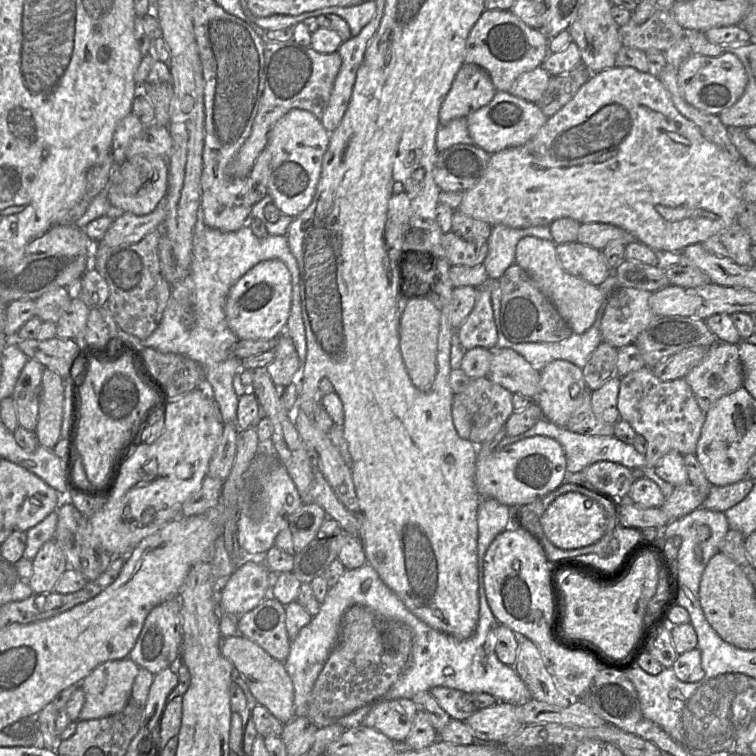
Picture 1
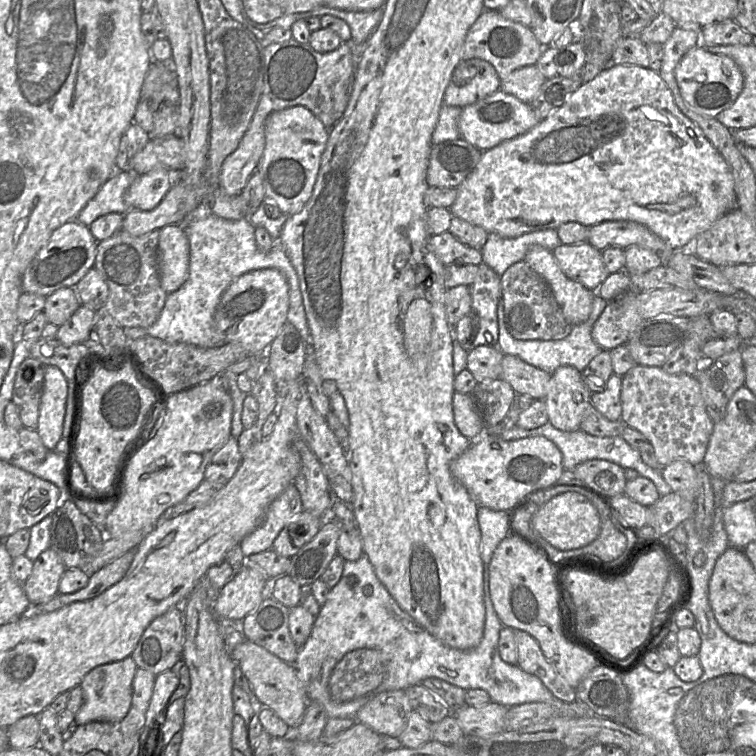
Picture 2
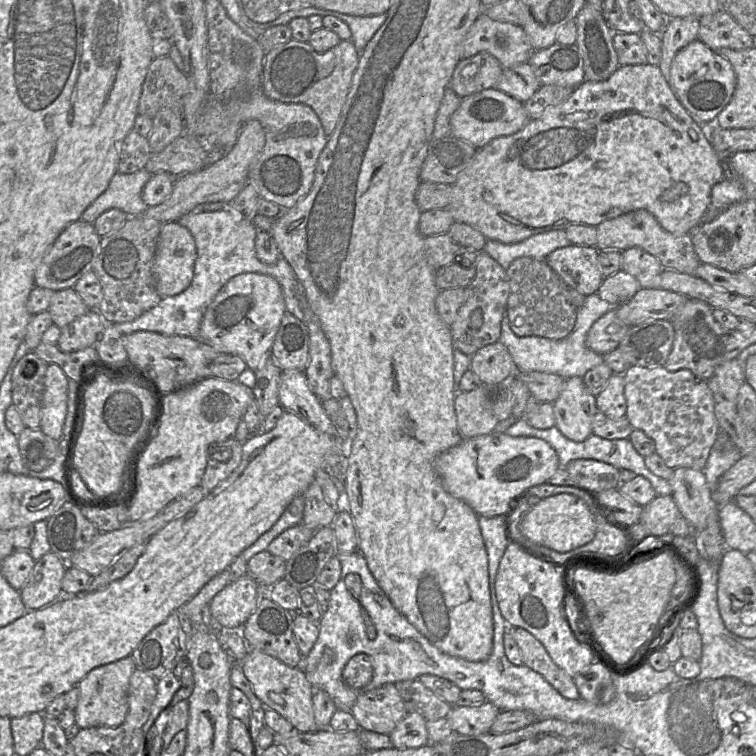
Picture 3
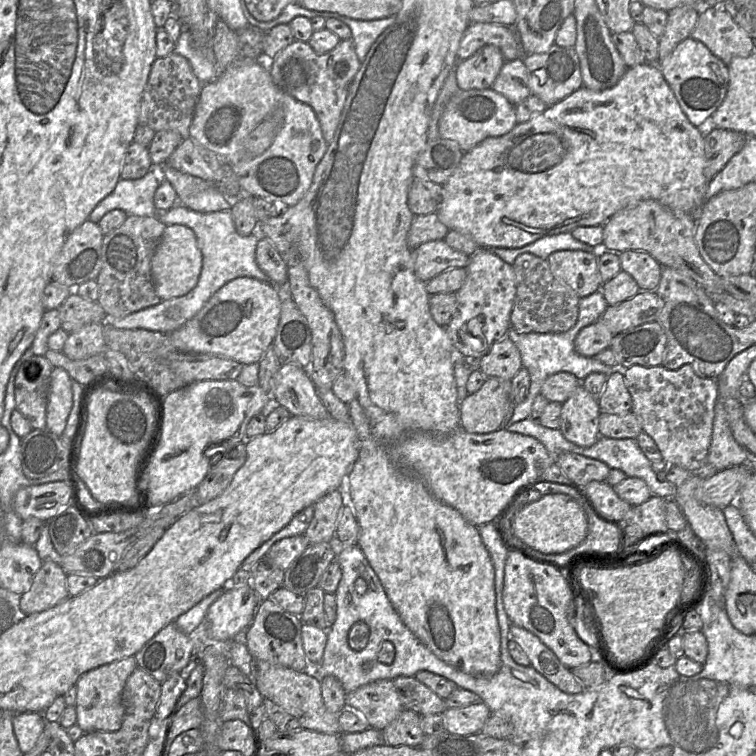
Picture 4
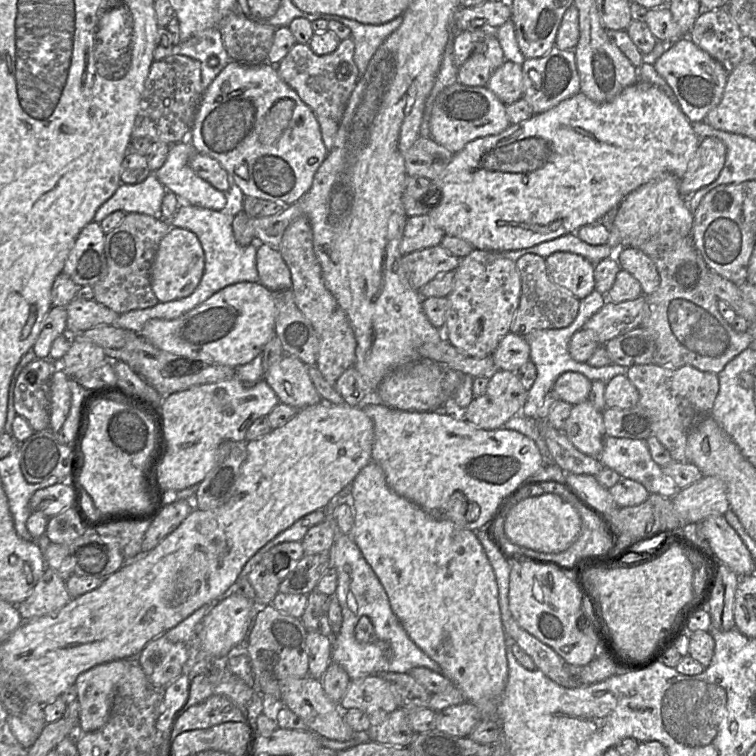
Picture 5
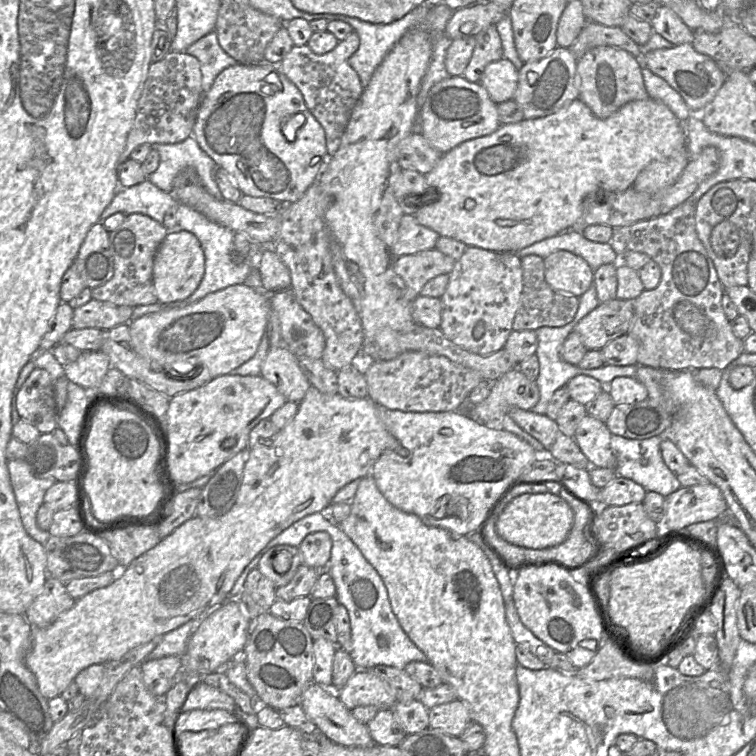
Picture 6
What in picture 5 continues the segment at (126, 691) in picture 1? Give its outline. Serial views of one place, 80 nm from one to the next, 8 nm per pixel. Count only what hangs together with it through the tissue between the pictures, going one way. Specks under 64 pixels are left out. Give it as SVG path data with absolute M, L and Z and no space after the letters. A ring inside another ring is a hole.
M120 659L96 665L79 674L75 686L80 705L79 726L84 733L101 729L109 720L118 683L135 659Z

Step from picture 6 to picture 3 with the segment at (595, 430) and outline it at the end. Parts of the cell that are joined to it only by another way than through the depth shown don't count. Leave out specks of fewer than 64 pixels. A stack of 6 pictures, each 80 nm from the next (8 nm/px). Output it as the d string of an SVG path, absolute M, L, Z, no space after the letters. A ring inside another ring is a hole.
M581 377L566 378L561 393L552 404L555 427L565 437L581 442L592 435L592 420L599 410L596 397L588 390Z

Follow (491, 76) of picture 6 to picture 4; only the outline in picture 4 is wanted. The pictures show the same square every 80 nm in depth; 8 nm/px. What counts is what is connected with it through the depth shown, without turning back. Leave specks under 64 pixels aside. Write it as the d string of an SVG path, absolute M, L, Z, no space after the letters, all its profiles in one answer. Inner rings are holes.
M523 59L506 61L492 85L492 89L517 105L531 95L529 71Z

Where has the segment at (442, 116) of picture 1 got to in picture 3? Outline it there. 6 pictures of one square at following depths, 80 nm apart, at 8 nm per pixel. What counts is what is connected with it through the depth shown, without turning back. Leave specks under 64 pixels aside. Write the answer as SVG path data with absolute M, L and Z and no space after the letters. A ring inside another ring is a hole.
M480 52L459 61L449 87L463 99L484 90L496 88L503 69L497 58L488 52Z

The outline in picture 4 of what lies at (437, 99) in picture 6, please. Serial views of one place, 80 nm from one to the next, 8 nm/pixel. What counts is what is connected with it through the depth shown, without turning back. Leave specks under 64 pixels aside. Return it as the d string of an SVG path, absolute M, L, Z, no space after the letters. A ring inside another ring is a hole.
M492 88L483 90L459 90L448 102L440 118L440 138L456 141L465 152L488 137L503 136L517 124L515 105Z

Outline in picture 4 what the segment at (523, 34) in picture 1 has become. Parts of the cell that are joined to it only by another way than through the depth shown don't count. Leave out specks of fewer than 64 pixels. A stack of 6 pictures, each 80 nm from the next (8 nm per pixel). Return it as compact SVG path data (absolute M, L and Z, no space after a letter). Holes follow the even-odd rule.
M470 23L458 49L458 59L465 60L485 45L498 47L505 61L523 59L523 49L513 27L493 23Z

